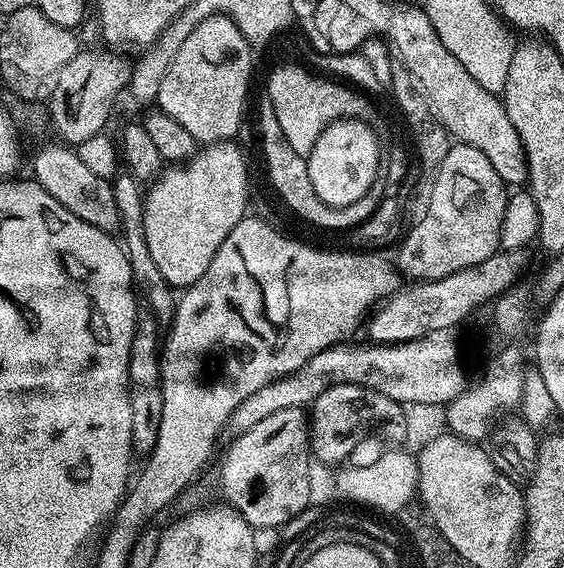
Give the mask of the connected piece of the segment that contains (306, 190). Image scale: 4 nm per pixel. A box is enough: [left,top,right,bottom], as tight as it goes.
[258,101,372,232]

